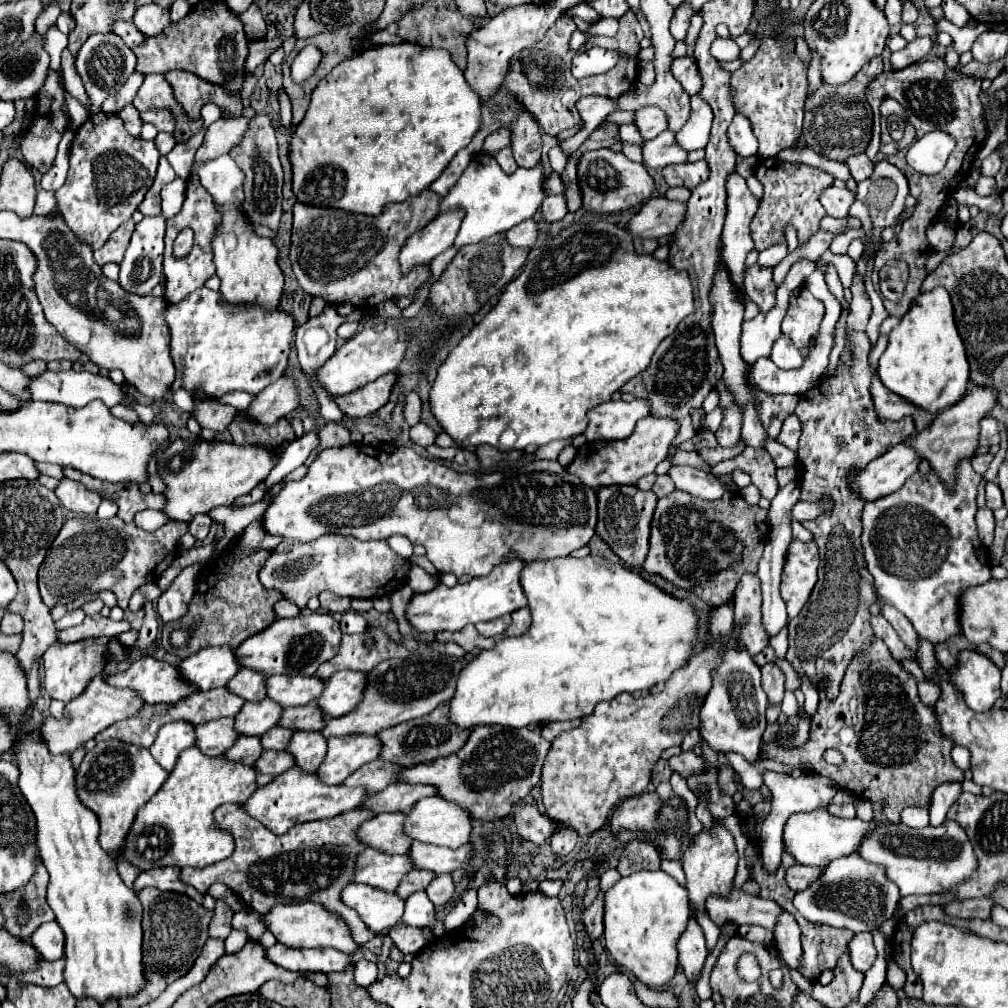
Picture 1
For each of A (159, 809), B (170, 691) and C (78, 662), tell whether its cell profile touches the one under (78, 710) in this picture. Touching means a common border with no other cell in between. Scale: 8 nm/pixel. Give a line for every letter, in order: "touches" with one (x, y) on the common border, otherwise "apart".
A: apart
B: touches (126, 688)
C: touches (87, 686)

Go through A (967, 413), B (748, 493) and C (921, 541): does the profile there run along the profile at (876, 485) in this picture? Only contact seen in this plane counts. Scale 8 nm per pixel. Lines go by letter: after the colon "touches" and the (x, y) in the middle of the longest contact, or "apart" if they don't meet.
A: touches (913, 449)
B: apart
C: touches (892, 491)

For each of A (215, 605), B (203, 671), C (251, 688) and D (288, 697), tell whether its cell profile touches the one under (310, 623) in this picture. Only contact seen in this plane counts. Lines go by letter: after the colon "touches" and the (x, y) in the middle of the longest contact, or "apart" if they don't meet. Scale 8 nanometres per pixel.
A: touches (256, 633)
B: touches (237, 658)
C: touches (255, 669)
D: touches (291, 675)

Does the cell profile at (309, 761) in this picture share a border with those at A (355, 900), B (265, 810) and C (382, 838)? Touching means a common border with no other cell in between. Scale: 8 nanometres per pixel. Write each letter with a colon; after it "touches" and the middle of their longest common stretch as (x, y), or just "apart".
A: apart
B: touches (303, 770)
C: apart

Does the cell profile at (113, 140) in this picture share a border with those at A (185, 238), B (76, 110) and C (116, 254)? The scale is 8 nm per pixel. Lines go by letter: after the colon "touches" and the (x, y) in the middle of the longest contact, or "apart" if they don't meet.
A: apart
B: touches (82, 123)
C: touches (111, 233)

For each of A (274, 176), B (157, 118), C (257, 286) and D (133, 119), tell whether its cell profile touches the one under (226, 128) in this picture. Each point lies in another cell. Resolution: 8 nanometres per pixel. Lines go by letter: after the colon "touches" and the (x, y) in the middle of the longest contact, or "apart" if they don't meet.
A: touches (240, 139)
B: apart
C: touches (211, 159)
D: apart

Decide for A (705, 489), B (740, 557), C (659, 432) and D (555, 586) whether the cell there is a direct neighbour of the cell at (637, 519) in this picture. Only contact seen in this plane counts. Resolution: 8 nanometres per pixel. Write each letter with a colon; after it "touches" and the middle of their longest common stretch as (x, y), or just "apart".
A: apart
B: touches (649, 534)
C: touches (616, 484)
D: touches (630, 567)

